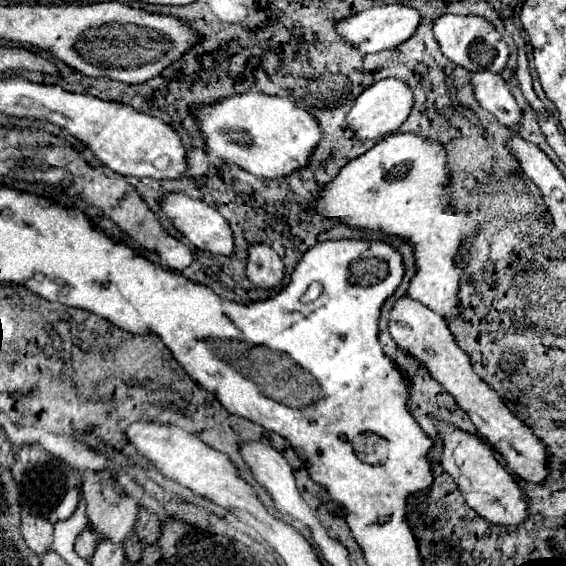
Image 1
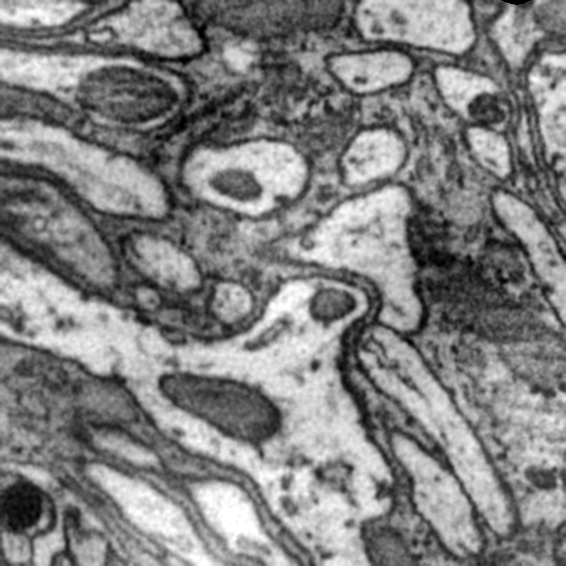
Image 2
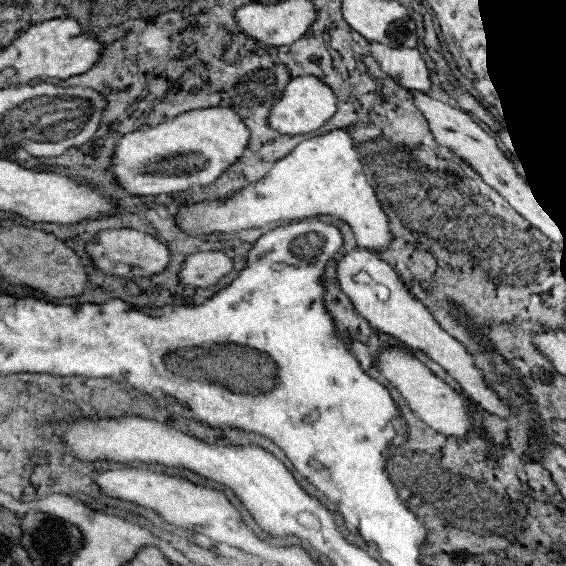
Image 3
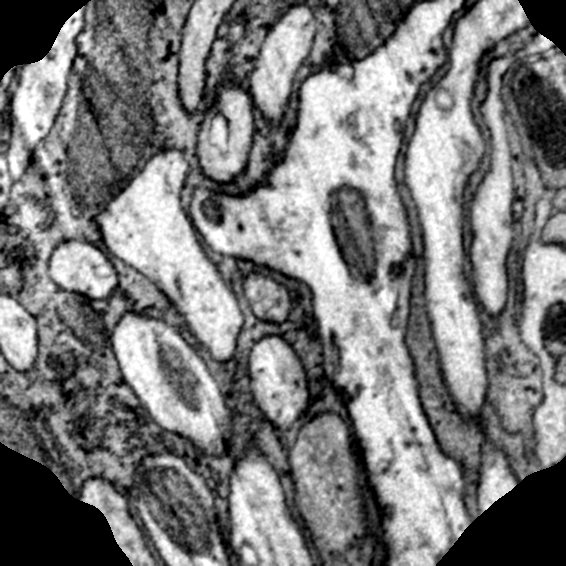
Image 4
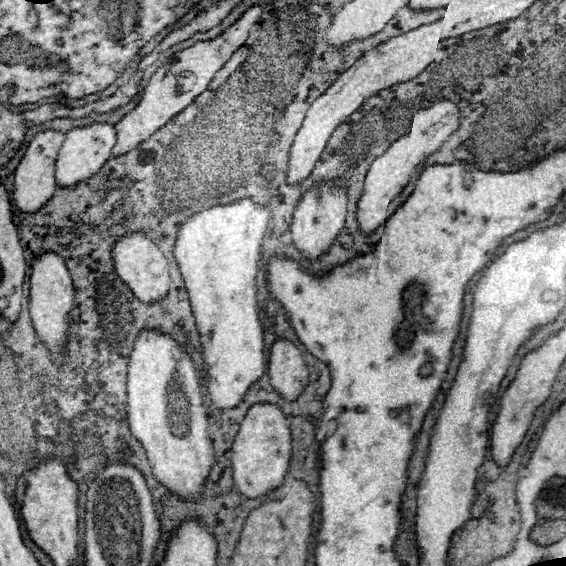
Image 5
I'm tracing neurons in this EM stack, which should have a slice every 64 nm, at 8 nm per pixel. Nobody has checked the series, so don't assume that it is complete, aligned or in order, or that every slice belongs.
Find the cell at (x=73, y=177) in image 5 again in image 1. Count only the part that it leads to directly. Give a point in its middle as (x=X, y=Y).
(x=492, y=92)

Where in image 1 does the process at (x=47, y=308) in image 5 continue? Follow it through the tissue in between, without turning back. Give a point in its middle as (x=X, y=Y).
(x=389, y=26)

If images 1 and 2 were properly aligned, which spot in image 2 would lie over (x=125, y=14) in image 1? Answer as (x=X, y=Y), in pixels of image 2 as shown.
(x=141, y=64)

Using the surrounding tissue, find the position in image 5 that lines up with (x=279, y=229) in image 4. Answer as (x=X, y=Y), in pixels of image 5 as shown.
(x=331, y=306)

